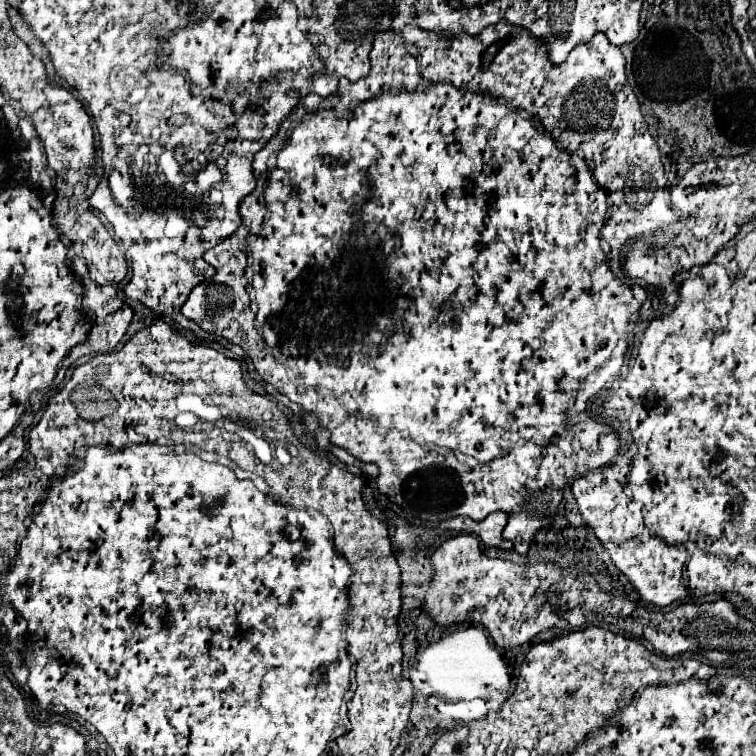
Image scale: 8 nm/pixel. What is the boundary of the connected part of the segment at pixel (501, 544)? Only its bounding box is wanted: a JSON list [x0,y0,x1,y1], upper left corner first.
[468,511,512,549]

